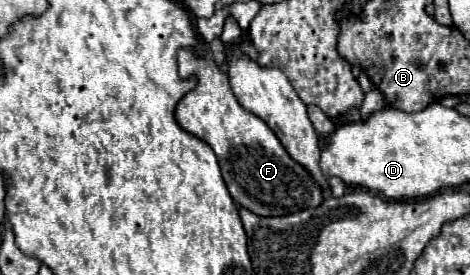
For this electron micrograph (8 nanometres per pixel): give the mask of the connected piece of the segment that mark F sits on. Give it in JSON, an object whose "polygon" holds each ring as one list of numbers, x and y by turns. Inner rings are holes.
{"polygon":[[182,49,178,53,178,73,182,77,198,75,198,85,176,105,176,121,184,131,200,137,214,149,222,177,236,205,260,217,280,217,322,203,322,191,308,171,290,159,278,137,260,117,238,103,230,89,228,75,212,59,194,57,190,51]]}

